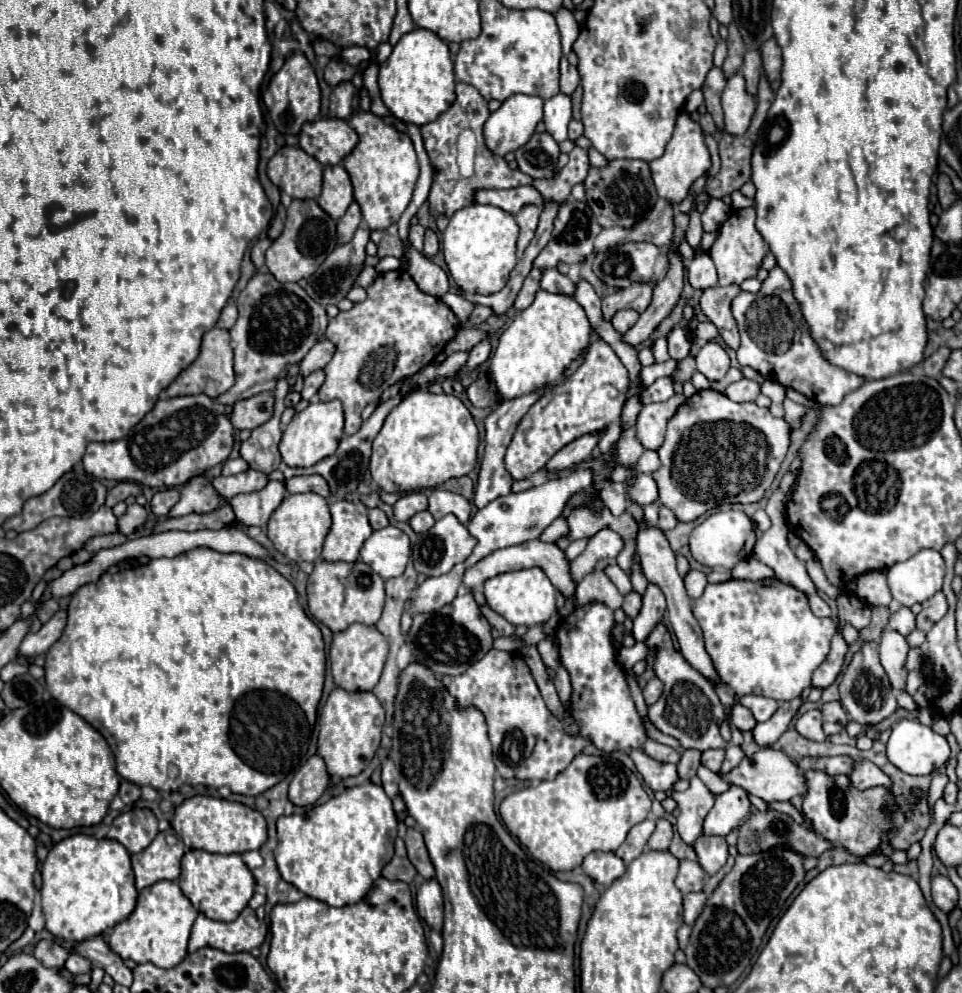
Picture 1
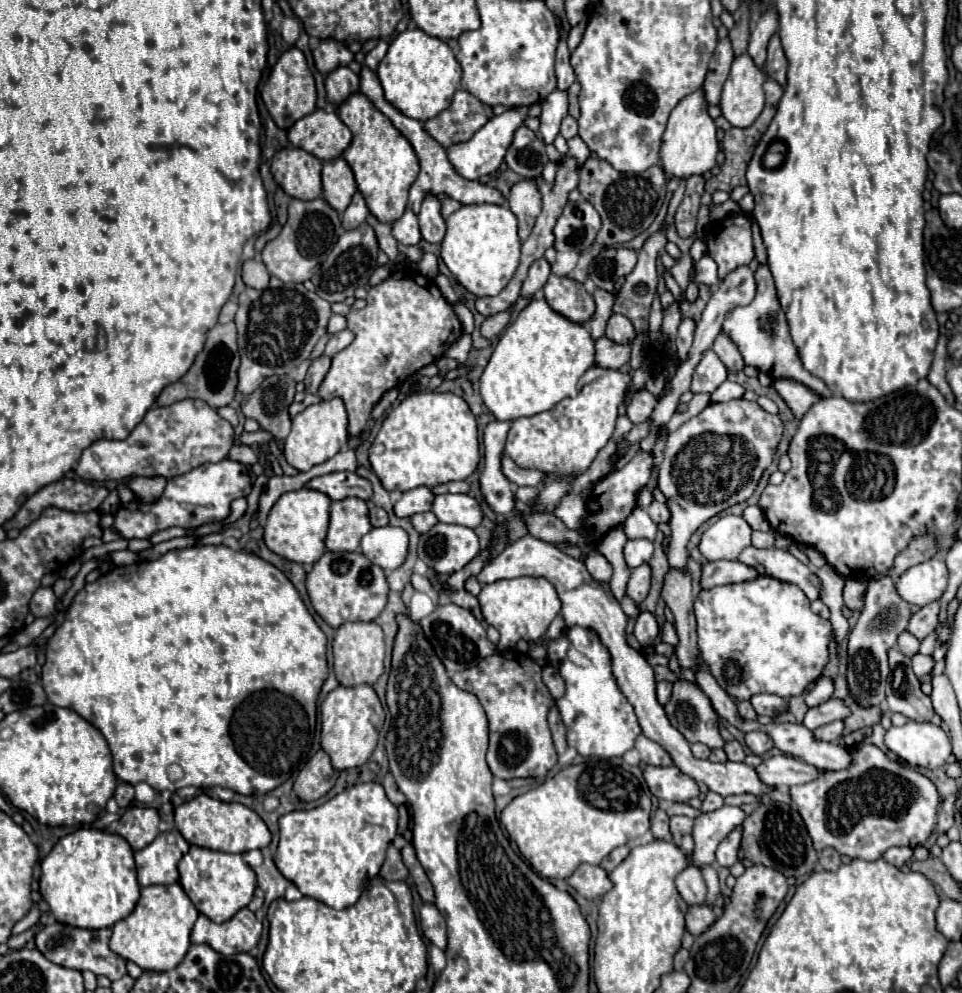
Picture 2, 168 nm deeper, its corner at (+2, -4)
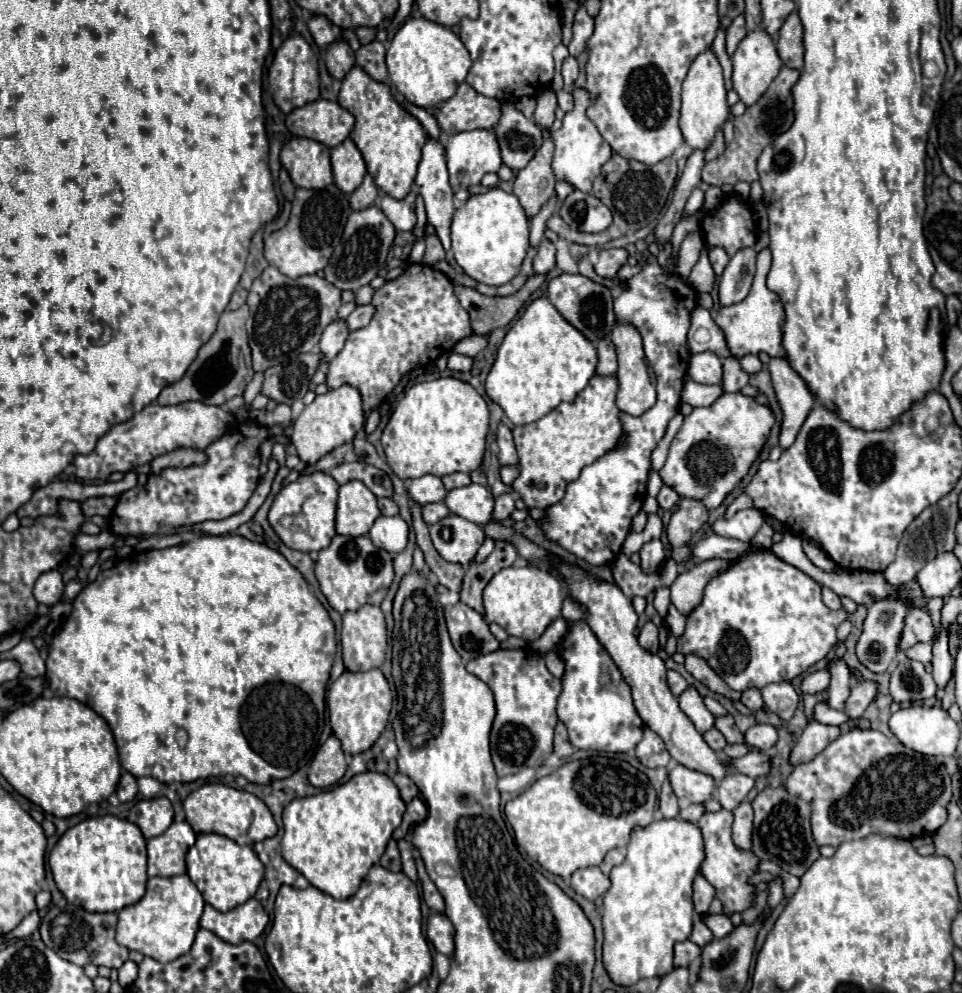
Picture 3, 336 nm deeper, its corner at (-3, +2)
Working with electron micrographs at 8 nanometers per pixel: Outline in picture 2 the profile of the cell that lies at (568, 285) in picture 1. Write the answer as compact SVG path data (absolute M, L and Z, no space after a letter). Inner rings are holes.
M549 275L543 293L549 307L573 323L583 325L595 313L595 299L585 291L583 283L569 277Z

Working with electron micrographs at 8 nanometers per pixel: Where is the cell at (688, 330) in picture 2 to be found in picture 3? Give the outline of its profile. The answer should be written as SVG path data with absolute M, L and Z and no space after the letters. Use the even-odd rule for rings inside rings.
M696 307L692 311L690 329L688 329L688 349L690 353L714 351L720 357L728 357L728 347L722 329L710 317L710 311L704 307Z

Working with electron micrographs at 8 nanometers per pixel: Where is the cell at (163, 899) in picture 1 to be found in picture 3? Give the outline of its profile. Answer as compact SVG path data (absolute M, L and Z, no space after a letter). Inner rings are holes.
M188 875L152 877L148 879L146 895L138 903L128 905L118 913L116 943L152 957L158 963L170 963L190 951L196 931L200 929L198 921L202 909L204 899Z

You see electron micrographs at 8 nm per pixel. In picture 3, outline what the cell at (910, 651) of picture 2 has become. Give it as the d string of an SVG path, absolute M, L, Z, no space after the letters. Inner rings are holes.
M916 643L906 651L906 657L922 661L926 671L930 671L930 659L932 659L932 645L930 643Z

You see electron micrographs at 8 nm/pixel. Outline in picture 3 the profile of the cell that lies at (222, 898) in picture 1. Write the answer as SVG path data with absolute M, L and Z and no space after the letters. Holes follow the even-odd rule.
M200 833L196 837L196 843L186 855L186 867L190 879L204 895L204 901L222 913L232 911L236 905L242 905L244 901L254 897L264 877L264 865L252 851L252 847L238 845L232 839L218 833Z

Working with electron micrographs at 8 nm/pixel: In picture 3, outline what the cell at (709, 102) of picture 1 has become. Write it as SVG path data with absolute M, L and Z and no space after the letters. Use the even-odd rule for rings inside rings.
M744 15L736 17L730 25L728 25L728 31L726 31L726 53L732 57L738 43L746 37L746 27L744 27Z

